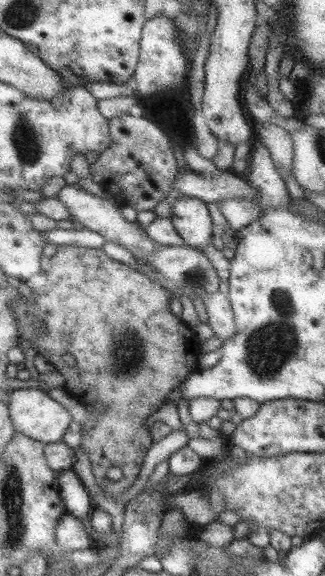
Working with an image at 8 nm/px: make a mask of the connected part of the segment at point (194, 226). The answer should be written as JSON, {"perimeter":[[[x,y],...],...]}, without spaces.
{"perimeter":[[[185,197],[174,201],[170,222],[177,235],[189,247],[204,250],[210,243],[212,222],[203,200]]]}

